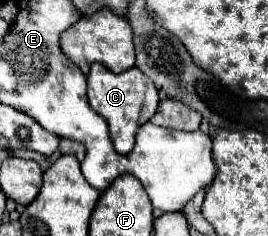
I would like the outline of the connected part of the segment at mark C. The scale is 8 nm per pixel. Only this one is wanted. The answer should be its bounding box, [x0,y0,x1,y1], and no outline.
[87,64,159,154]

